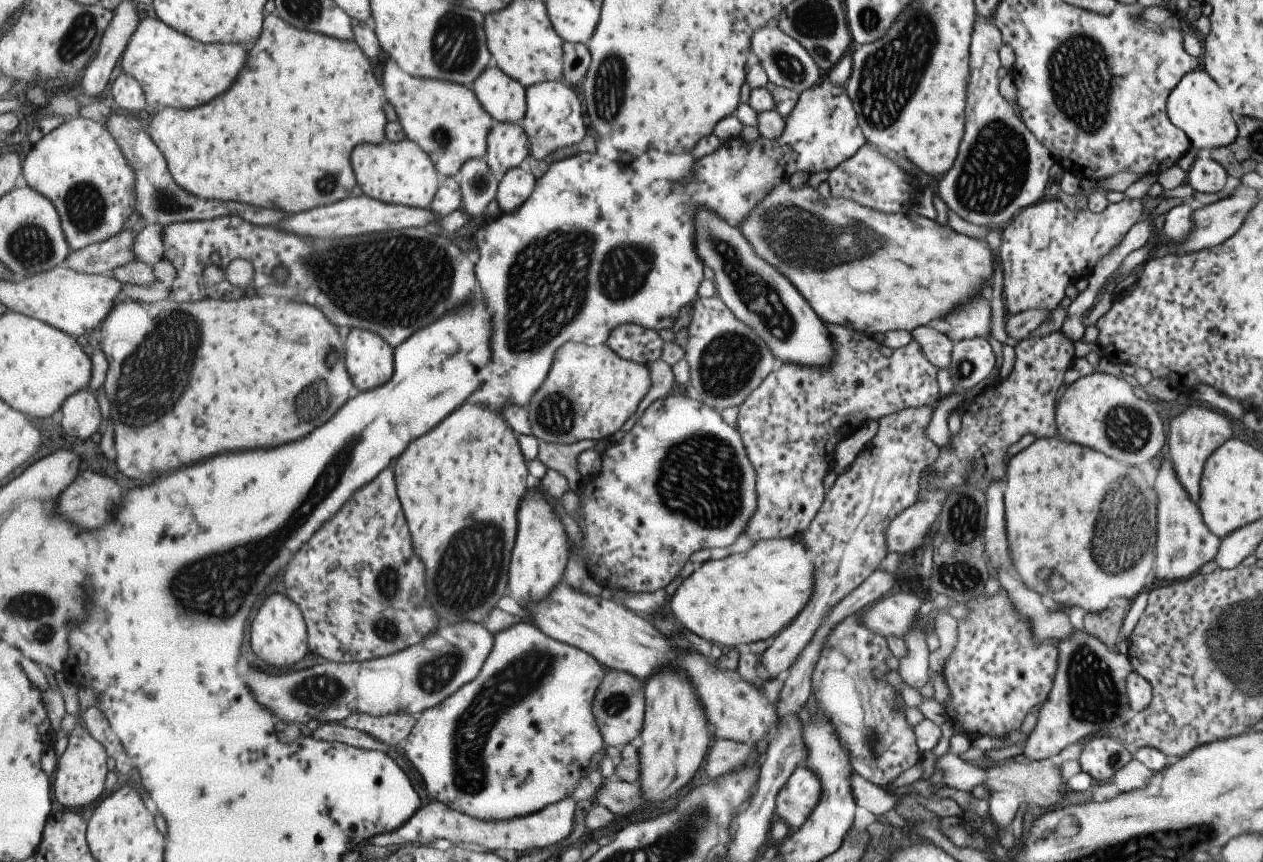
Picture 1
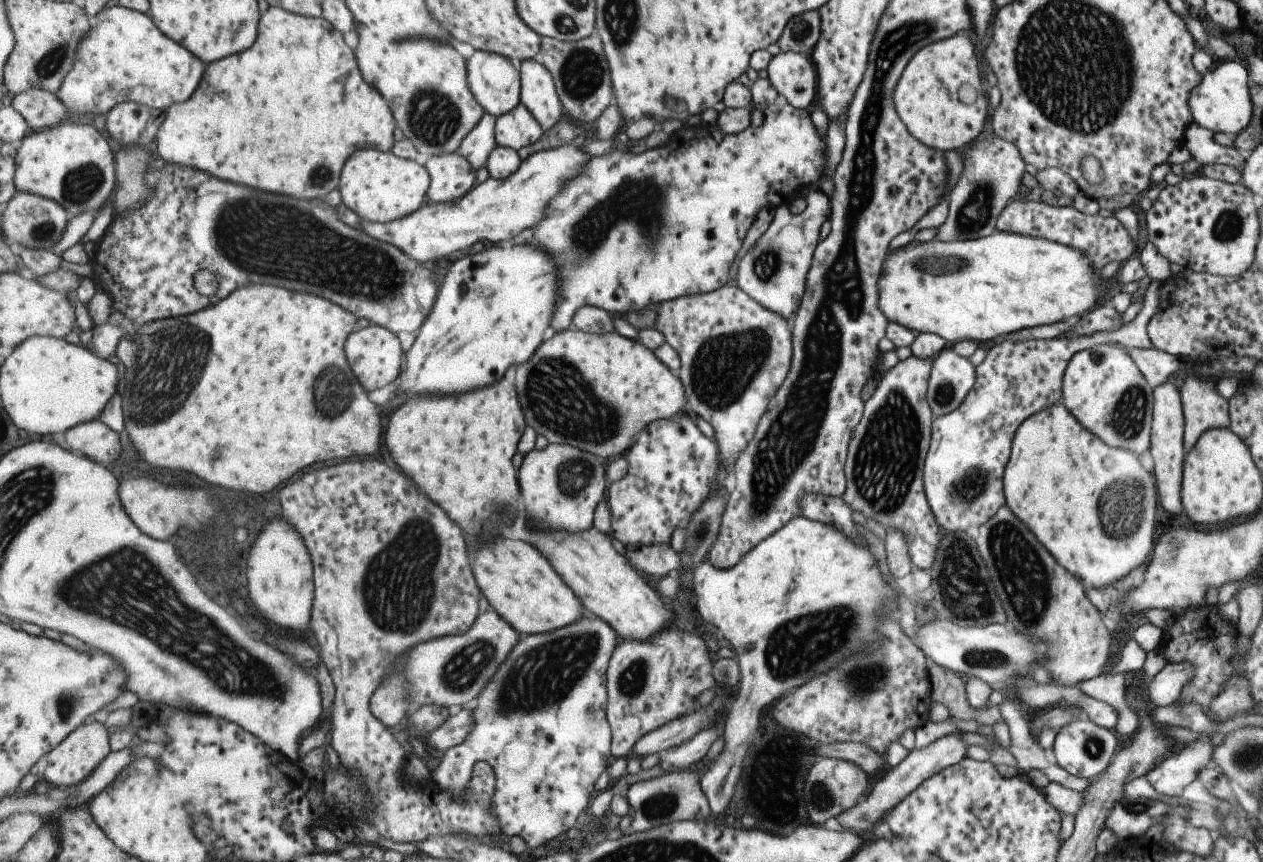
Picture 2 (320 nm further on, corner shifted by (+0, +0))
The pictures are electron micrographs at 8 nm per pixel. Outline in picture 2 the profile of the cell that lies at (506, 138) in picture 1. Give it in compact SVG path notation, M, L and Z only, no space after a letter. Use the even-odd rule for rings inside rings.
M522 102L496 120L498 144L515 150L535 144L545 131L535 115Z

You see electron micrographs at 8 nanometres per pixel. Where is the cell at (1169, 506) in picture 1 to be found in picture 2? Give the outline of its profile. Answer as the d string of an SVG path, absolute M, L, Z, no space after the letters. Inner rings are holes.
M1163 381L1152 388L1152 421L1150 422L1149 454L1153 459L1153 478L1156 484L1157 502L1167 512L1180 512L1180 480L1182 477L1182 432L1184 418L1180 394L1171 382Z

